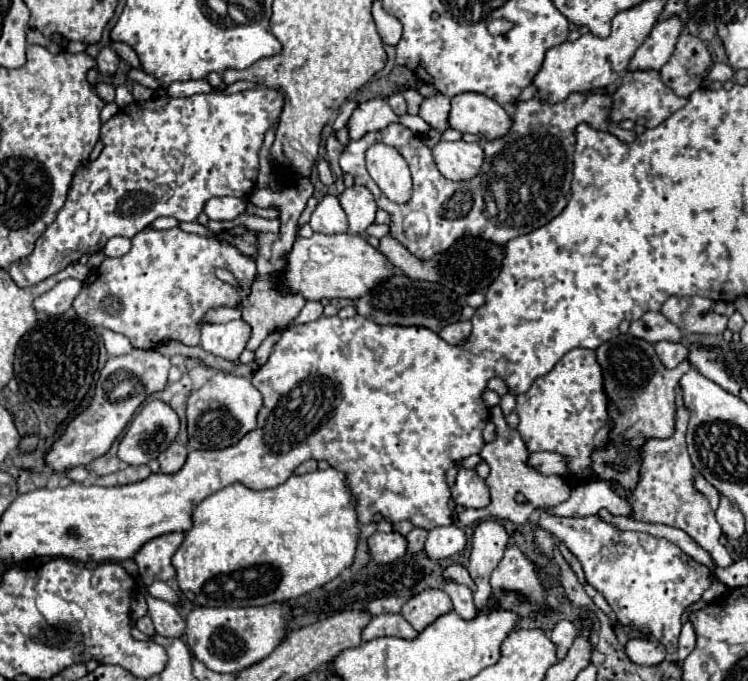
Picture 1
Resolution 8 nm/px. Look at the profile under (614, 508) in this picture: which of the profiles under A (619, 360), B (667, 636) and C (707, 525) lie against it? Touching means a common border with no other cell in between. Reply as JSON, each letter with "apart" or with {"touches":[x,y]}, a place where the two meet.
{"A":{"touches":[601,480]},"B":{"touches":[568,516]},"C":{"touches":[623,497]}}

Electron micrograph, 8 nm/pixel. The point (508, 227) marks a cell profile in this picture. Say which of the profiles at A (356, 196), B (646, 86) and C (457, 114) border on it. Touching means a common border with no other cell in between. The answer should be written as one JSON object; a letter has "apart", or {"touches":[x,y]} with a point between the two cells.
{"A":{"touches":[370,192]},"B":{"touches":[611,113]},"C":{"touches":[506,133]}}

